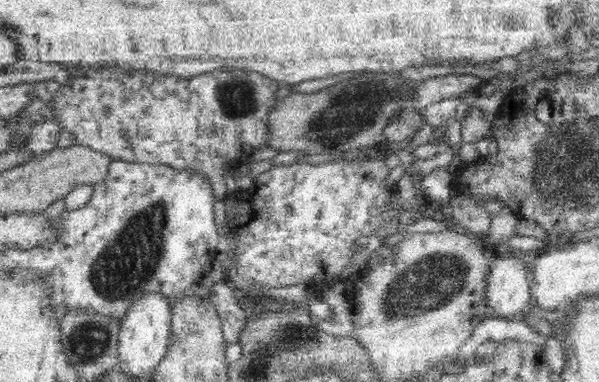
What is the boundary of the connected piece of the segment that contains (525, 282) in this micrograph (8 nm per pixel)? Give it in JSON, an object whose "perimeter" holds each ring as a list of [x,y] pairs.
{"perimeter":[[[494,256],[490,259],[490,271],[487,275],[486,299],[489,300],[489,309],[493,311],[493,318],[511,319],[519,317],[529,308],[529,299],[532,297],[530,291],[529,275],[532,268],[521,258],[506,258]]]}

